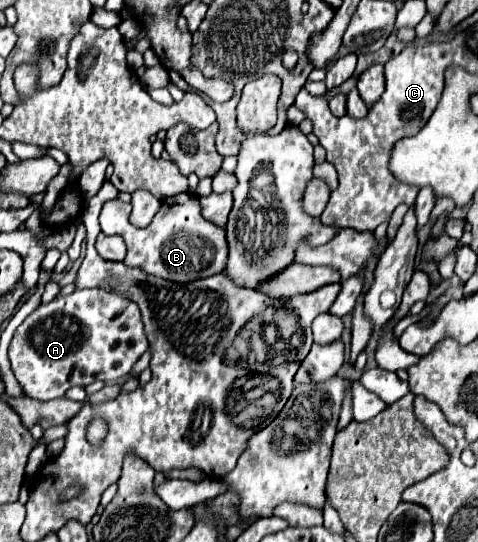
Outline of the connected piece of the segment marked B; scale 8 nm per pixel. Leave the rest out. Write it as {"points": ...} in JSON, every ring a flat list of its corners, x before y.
{"points":[[183,192,161,200,159,214,147,228,135,228,129,222,129,212,129,204,123,204,121,200,107,200,99,216,103,234,123,236,127,244,127,266,141,266,147,274,179,284,207,278,211,274,219,274,221,270,225,270,229,256,225,228,219,228,201,216,201,204,195,194]]}

